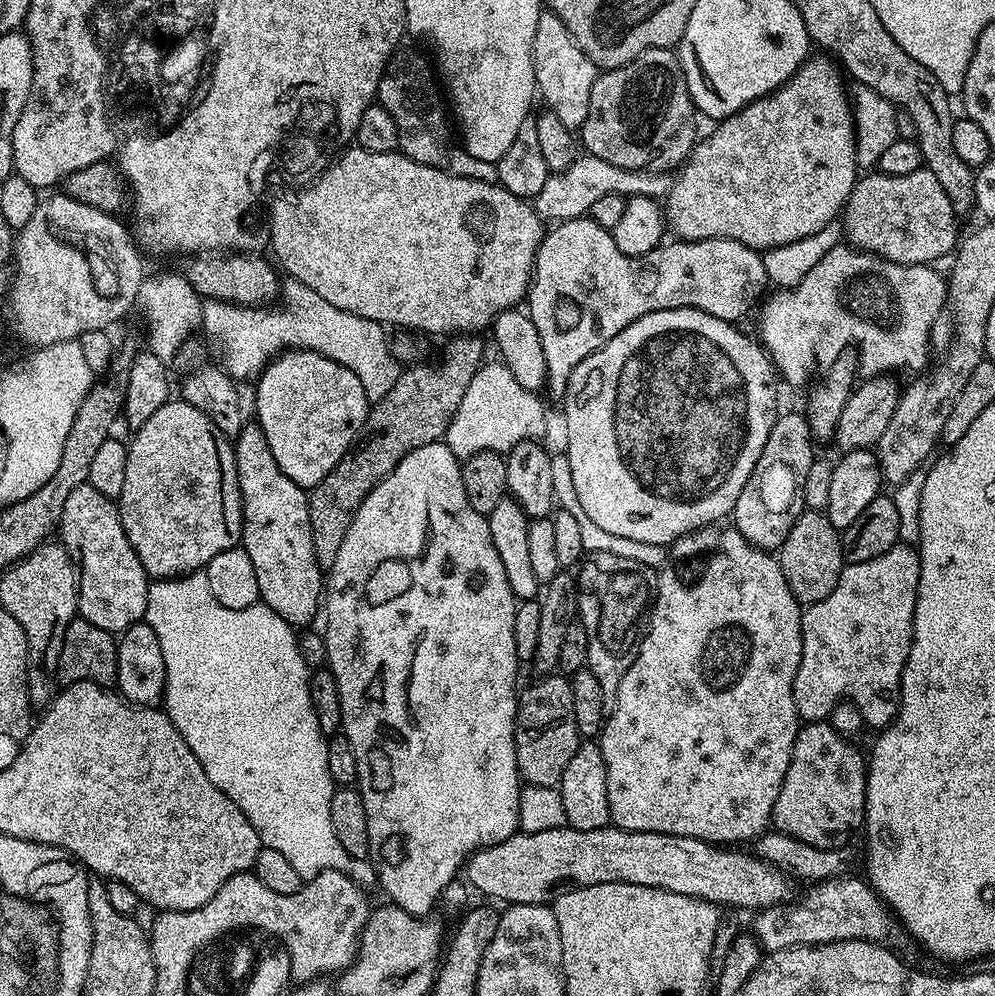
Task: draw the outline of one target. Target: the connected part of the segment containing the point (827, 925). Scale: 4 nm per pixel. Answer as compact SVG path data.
M852 874L822 880L811 885L805 900L797 899L787 904L776 904L772 908L766 908L755 913L750 928L755 940L765 953L786 950L787 948L800 948L804 944L829 944L830 942L842 942L843 940L869 940L872 944L883 944L884 947L893 950L901 950L910 944L910 937L904 931L904 925L896 919L891 908L884 903L873 891L872 885L863 879L856 879Z

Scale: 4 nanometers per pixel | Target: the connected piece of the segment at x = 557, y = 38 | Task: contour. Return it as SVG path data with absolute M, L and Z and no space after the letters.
M541 11L538 18L538 30L534 30L532 61L534 62L539 99L541 101L544 99L548 103L545 104L547 111L553 112L564 125L570 129L578 130L586 122L586 114L590 114L590 90L594 90L598 69L594 62L590 62L590 58L586 58L586 54L582 54L578 42L574 42L570 30L566 30L562 18L558 18L555 12Z

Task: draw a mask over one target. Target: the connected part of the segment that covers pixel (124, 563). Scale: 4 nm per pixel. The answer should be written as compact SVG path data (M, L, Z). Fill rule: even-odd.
M92 484L78 486L62 506L58 540L78 569L79 619L113 634L143 621L150 577L142 562L138 562L138 554L134 554L126 530L122 530L117 501L98 494Z

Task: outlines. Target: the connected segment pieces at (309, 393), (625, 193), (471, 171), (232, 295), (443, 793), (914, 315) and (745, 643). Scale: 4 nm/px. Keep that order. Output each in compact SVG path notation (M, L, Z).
M305 348L285 350L275 357L260 373L256 384L256 416L255 423L259 424L266 438L266 446L270 446L270 454L274 454L274 462L300 488L311 490L348 452L356 443L360 429L364 427L370 401L366 390L362 390L362 382L350 374L346 366L334 362L317 352Z
M580 154L566 170L549 175L546 186L542 186L542 190L538 190L534 198L534 207L541 220L545 222L578 220L591 213L594 202L598 202L598 198L603 198L605 194L618 194L625 198L630 196L664 198L667 197L669 187L670 180L667 175L647 170L643 172L622 170L618 166L610 166L610 162L602 162L602 158Z
M397 51L389 60L376 91L378 102L386 110L386 114L394 118L394 126L398 126L399 151L410 157L415 164L425 164L462 178L497 183L495 164L474 158L457 141L456 144L452 141L448 116L444 113L445 101L442 99L433 65L429 61L428 65L416 52L404 51Z
M232 252L231 254L196 254L185 268L183 276L194 286L201 298L224 300L227 304L246 304L264 306L269 303L272 295L282 288L281 277L276 277L277 269L260 257L260 254Z
M437 442L430 446L418 446L394 470L385 480L379 480L370 490L370 494L358 506L358 514L354 514L354 522L350 522L350 530L346 530L346 538L342 538L342 547L338 549L338 558L334 558L334 566L326 576L326 595L322 600L322 620L324 616L324 628L322 635L325 642L325 654L327 656L327 667L330 669L333 678L338 686L338 694L342 702L342 735L348 740L348 744L354 750L354 758L358 762L358 790L362 794L362 802L366 806L366 826L370 834L370 864L376 867L376 876L384 887L387 899L395 904L397 908L406 910L415 916L427 917L428 912L441 899L441 892L444 887L461 875L462 869L475 852L483 848L494 846L498 842L506 842L506 838L516 835L520 827L518 818L518 802L520 801L520 790L522 781L518 762L516 761L516 701L518 699L518 687L516 688L516 651L514 650L514 614L516 613L517 599L510 590L510 582L506 582L506 570L502 567L502 558L498 558L498 550L494 550L494 538L490 538L490 526L487 516L478 514L474 506L470 506L466 498L466 490L462 486L462 474L460 473L461 461L448 449L447 443Z
M841 242L836 245L834 250L830 250L830 254L826 254L826 258L822 258L822 262L818 262L818 266L814 266L814 270L810 270L810 274L806 274L806 278L802 278L802 282L798 282L792 288L781 288L773 291L773 296L769 295L763 301L762 307L759 309L760 320L760 336L759 341L765 352L768 353L768 359L772 361L779 379L784 380L794 387L800 388L812 375L816 372L816 367L827 366L835 362L849 346L848 344L856 344L854 347L855 355L858 357L858 368L865 377L871 378L881 374L897 374L896 372L916 372L912 374L920 374L929 367L930 356L928 360L928 348L930 349L930 341L932 338L933 327L941 315L942 309L946 304L948 295L948 281L943 275L939 276L935 272L935 267L926 264L899 264L898 262L890 262L881 256L875 256L873 252L861 252L858 248L853 248L847 243Z
M709 526L700 528L697 532L690 532L687 536L678 538L667 549L667 560L663 567L659 569L656 578L656 594L652 602L650 615L646 620L646 631L643 633L640 646L636 650L634 662L626 670L626 674L622 674L622 682L618 682L618 694L614 702L614 710L607 713L604 726L598 733L598 743L602 750L602 758L606 762L606 786L608 787L608 801L610 802L610 814L612 815L611 823L615 827L630 830L631 832L661 832L662 834L674 834L675 836L689 836L717 846L740 846L743 845L740 844L743 840L755 841L769 831L774 802L778 802L778 790L782 790L782 782L786 778L786 770L790 766L796 733L802 727L800 715L796 712L794 706L794 674L802 662L802 606L794 598L790 586L786 586L786 574L782 574L780 561L771 551L756 548L734 526L720 527L724 526Z

